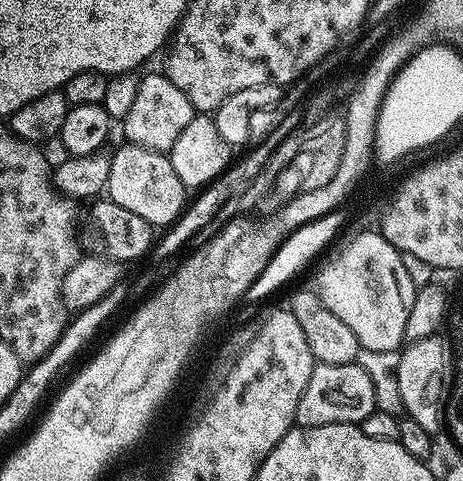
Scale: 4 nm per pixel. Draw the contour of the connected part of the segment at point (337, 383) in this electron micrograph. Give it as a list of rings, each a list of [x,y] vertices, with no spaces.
[[[356,362],[353,364],[319,364],[315,363],[312,378],[308,378],[308,386],[304,386],[304,394],[300,394],[300,402],[296,406],[294,423],[299,428],[312,426],[328,426],[329,424],[361,425],[376,411],[372,378]]]

